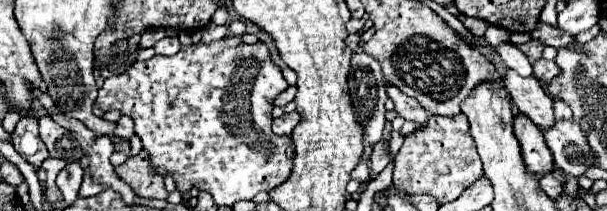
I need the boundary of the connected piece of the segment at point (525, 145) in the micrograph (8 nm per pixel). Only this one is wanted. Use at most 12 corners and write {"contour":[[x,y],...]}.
{"contour":[[517,115],[515,137],[529,173],[545,177],[553,157],[541,129]]}

